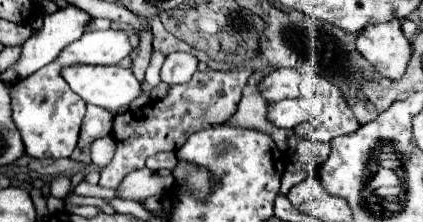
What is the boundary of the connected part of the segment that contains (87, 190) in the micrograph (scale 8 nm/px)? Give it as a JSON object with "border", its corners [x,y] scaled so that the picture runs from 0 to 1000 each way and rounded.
{"border":[[[194,811],[175,851],[182,878],[217,883],[241,896],[277,892],[274,865],[267,851],[243,847],[236,833],[215,833],[203,811]]]}

